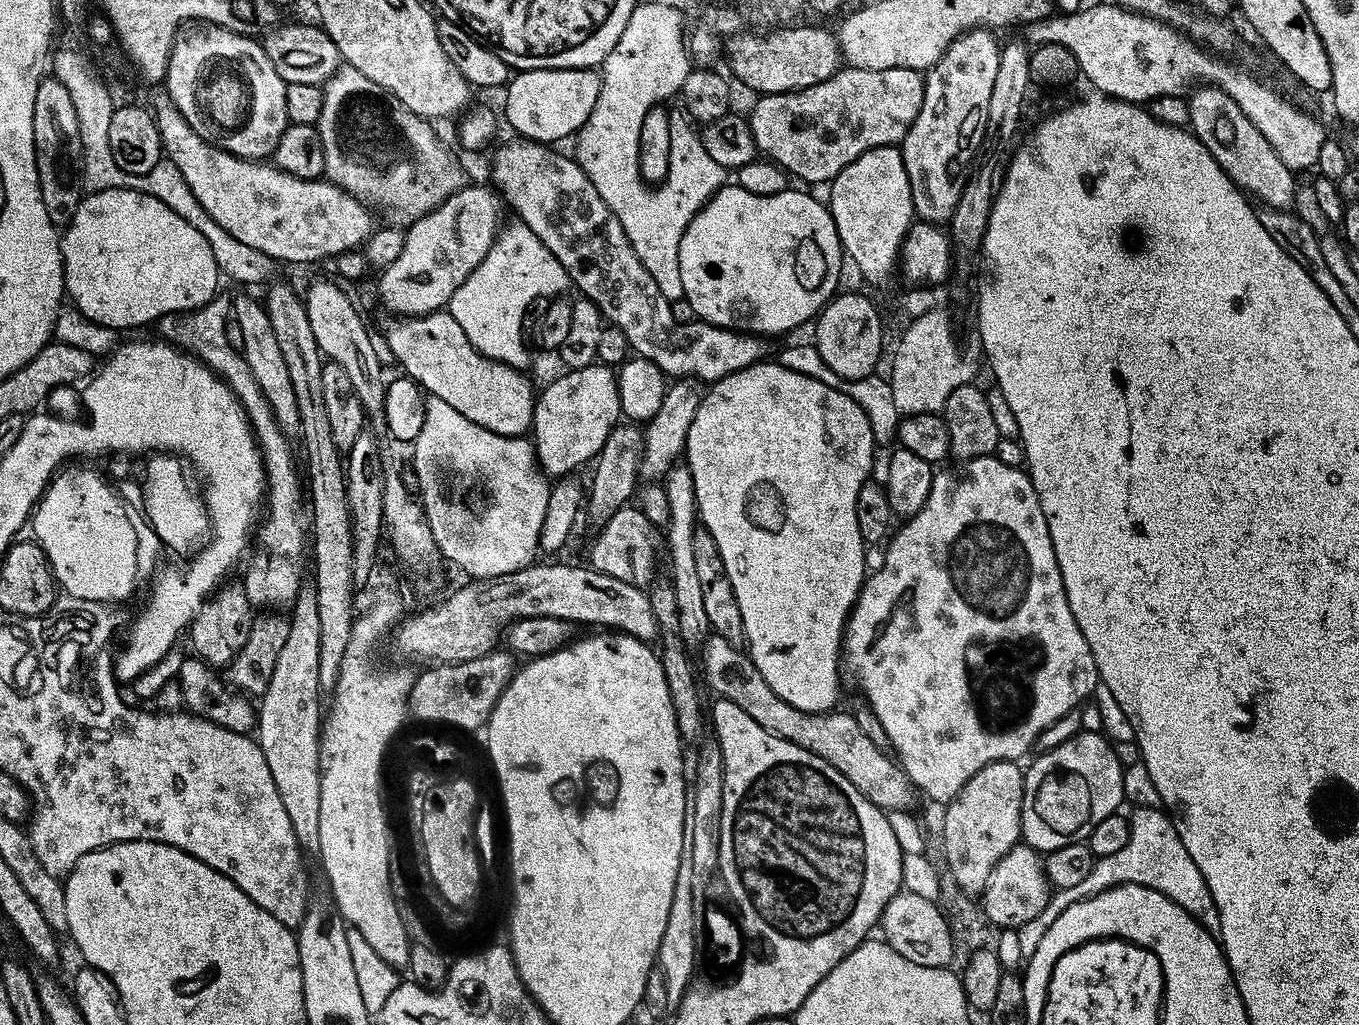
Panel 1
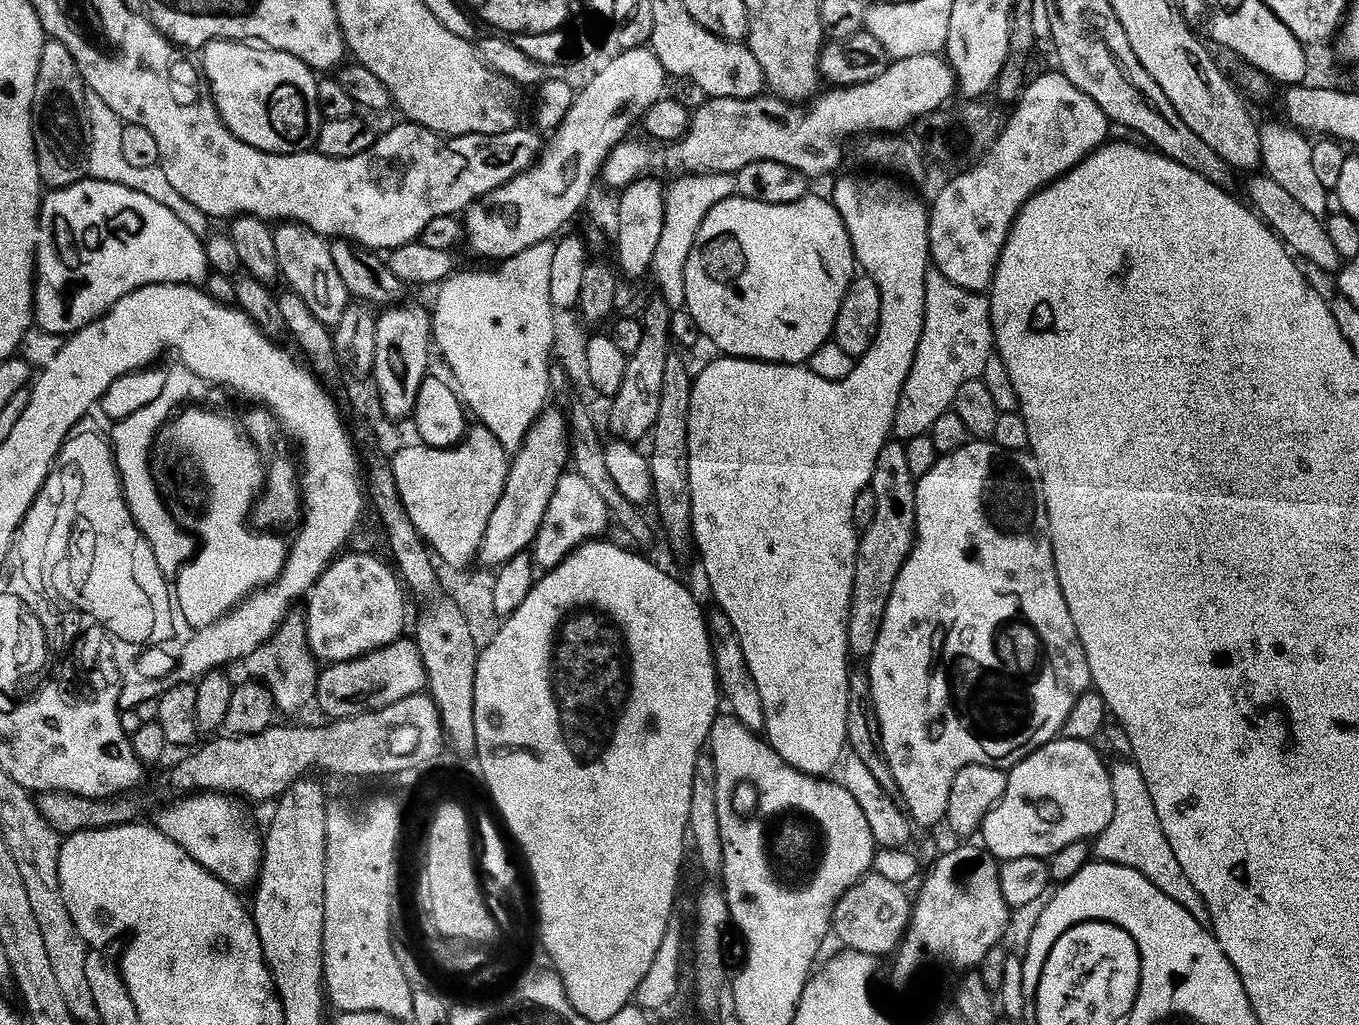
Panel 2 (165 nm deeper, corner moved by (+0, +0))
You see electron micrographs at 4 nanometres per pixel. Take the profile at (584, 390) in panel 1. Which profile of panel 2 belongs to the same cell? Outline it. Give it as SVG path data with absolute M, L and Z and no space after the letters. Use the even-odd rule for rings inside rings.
M547 407L536 417L509 461L502 494L499 495L498 502L487 519L482 542L479 543L476 559L479 565L486 568L496 568L498 564L505 565L510 557L525 551L531 545L538 526L541 525L546 506L549 505L554 486L565 471L569 456L567 417L562 410Z

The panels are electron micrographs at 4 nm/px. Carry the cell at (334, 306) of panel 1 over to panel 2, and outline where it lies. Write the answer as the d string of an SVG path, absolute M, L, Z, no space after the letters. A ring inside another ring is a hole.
M295 222L277 223L272 228L272 237L280 276L288 283L285 285L306 302L318 322L327 326L336 325L346 309L350 293L346 282L342 282L342 274L338 274L334 266L334 258L330 258L329 241L304 224Z

